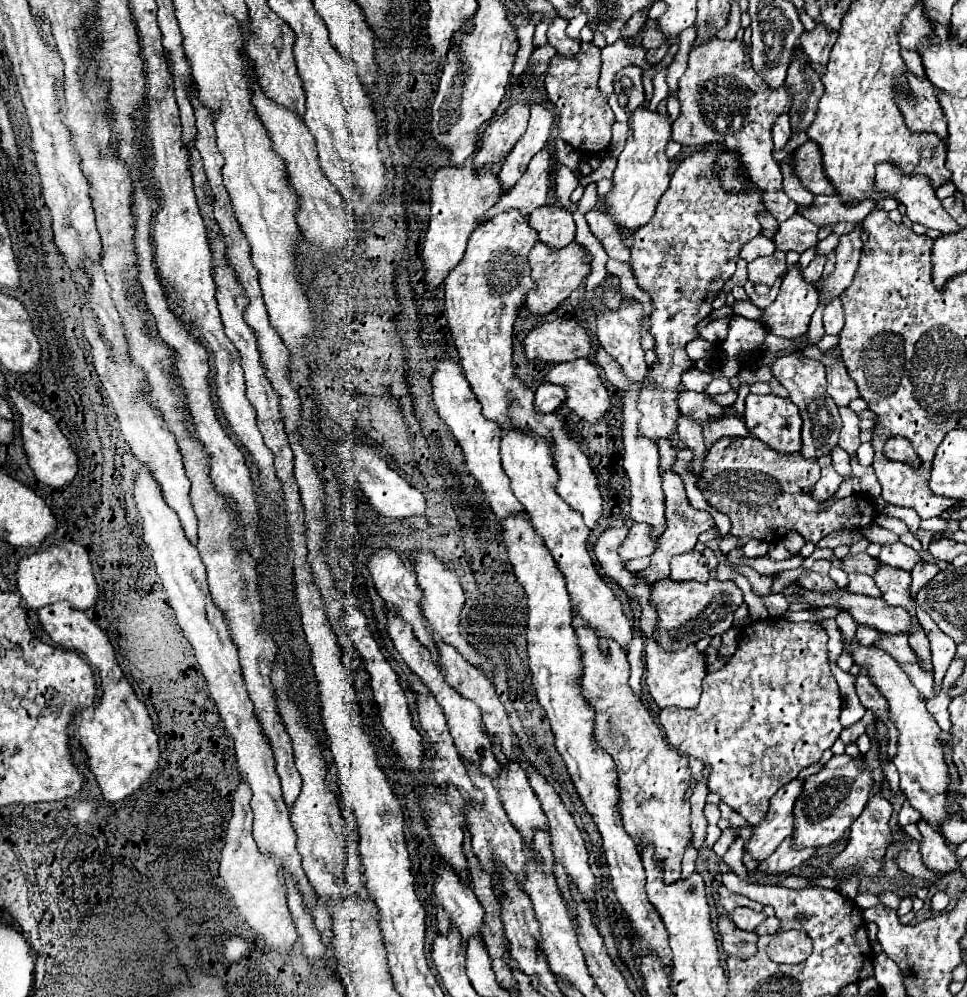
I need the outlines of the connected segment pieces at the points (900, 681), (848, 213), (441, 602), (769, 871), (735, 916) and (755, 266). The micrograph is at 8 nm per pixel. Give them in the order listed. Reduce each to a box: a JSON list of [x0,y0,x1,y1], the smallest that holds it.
[[851,642,951,830],[799,196,875,226],[413,548,491,670],[759,838,815,876],[729,908,765,930],[747,252,785,284]]

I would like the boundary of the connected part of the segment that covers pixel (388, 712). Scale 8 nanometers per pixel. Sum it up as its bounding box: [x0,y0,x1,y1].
[351,630,425,770]

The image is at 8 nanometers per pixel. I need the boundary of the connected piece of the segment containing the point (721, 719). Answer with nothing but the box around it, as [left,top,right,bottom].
[659,618,843,826]

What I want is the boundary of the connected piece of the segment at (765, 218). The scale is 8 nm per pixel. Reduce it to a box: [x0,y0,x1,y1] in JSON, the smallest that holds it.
[757,212,779,240]

